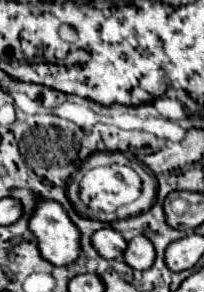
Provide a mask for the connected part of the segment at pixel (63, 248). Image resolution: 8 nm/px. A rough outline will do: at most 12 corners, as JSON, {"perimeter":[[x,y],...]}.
{"perimeter":[[40,200],[30,218],[42,256],[68,266],[80,230],[62,204]]}

